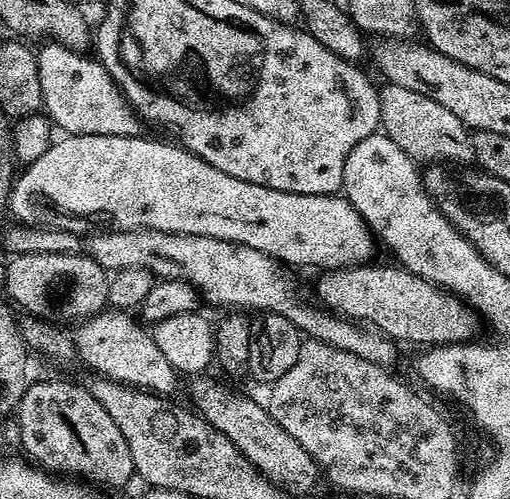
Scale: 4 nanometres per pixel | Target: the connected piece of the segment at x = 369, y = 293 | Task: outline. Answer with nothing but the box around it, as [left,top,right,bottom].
[319,264,481,346]

